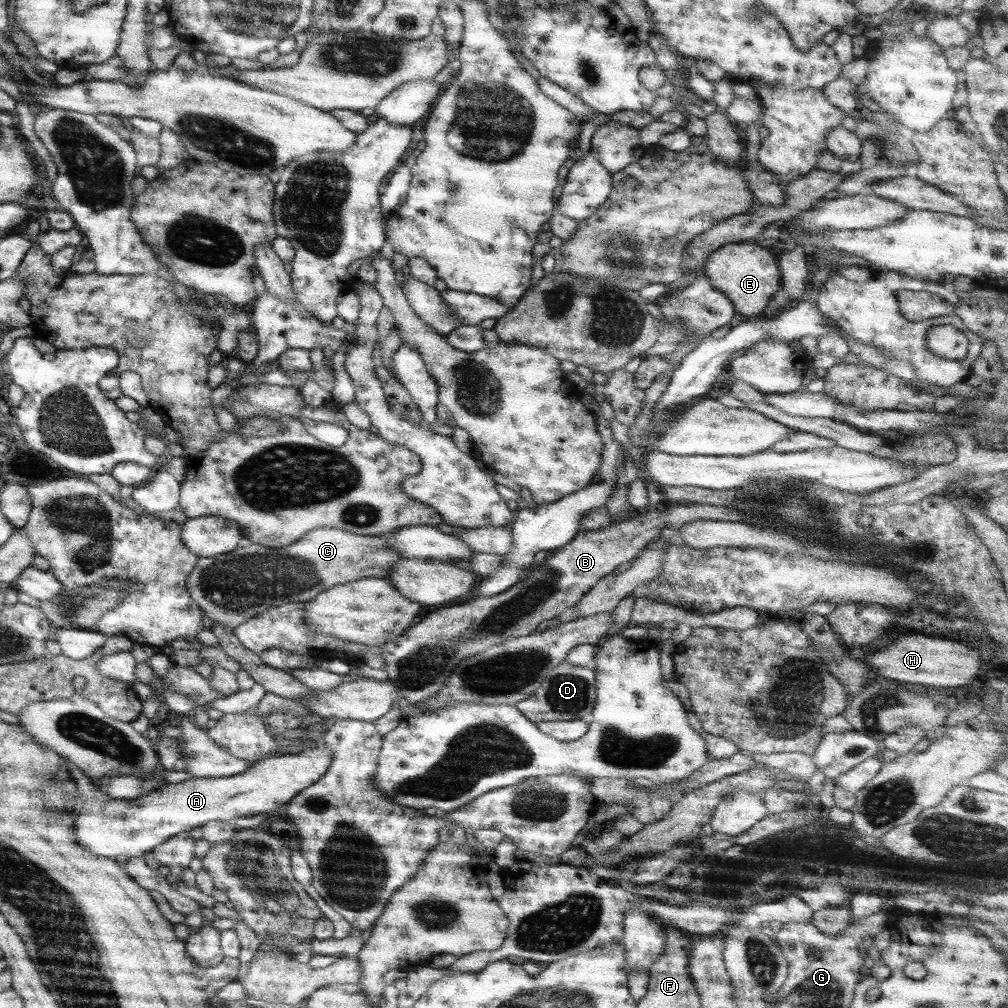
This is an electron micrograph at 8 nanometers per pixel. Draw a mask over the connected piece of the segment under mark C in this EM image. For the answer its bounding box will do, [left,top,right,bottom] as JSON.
[185,528,401,632]

